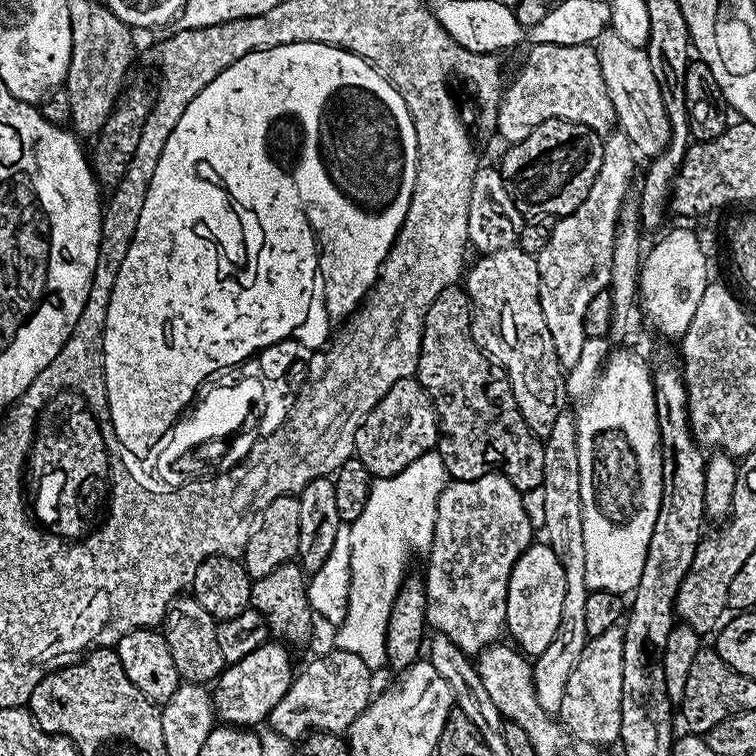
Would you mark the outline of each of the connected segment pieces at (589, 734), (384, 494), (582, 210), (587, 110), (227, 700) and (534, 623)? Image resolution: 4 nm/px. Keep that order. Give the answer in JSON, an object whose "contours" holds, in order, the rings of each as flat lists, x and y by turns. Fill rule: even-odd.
{"contours":[[[613,630,589,639,582,658,566,682,558,719,573,741,584,744,616,744,622,726,622,666,624,665,624,634]],[[433,450,416,458,410,466,396,476,375,477,372,482,370,496,366,500,366,507,349,525,350,556,351,556,351,584,348,595,347,613,343,622,337,625,335,647,339,651,357,654,368,668,378,670,387,663,385,654,385,632,388,629,390,610,397,590,403,584,407,575,406,566,412,552,425,553,433,542,434,522,437,520,438,498,442,490,449,483,450,477,439,451]],[[621,130,605,135,603,141,602,166,598,170,598,178,594,178,594,186,590,186,590,194,586,194,578,210,557,219,549,241,535,255,542,314,546,314,546,327,550,330,550,338,554,338,558,362,566,370,572,370,584,356,584,343,589,339,584,329,586,306,590,306,590,302,594,302,597,294,605,291,610,282,616,226,620,222,620,209,629,199,632,170,638,162,630,138],[568,254,588,254,588,258,570,258,574,266,568,268],[576,264,584,264,584,268,576,268],[570,276,574,284,580,282,584,288,568,286]],[[532,44,524,65,516,72,512,81,507,81,500,97,500,106,496,109,494,127,500,136,508,140,509,145,522,142,547,120,569,120,575,124,585,124,592,132,608,134,617,127,614,106,610,94,607,93,606,82,603,81,602,70,599,69,598,54,592,44,584,45,544,45]],[[280,642,263,644,262,646,258,646,258,650,253,650,251,654,246,654,246,658,227,665,224,671,220,673,214,684,212,702,215,715,219,717,219,719,221,716,221,718,224,719,221,721,223,721,225,725,260,726,265,723,263,720,266,719,268,715,269,719,269,717,275,713,278,702,282,702,282,698,288,693,290,686,294,682,294,672,292,676,292,656,287,650,289,651,289,649]],[[533,542,520,555,510,574,506,602,506,632,513,636,515,647,529,658,535,658,550,646,558,621,562,618,562,602,566,598,566,574,562,562,547,542]]]}

